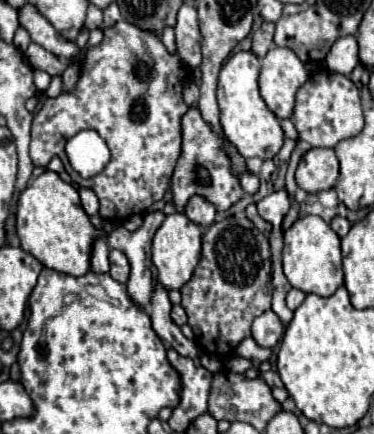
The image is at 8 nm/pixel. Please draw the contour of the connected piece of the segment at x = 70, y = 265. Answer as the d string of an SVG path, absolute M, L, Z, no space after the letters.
M46 171L42 175L38 175L18 197L18 205L16 205L16 233L20 237L20 247L24 251L28 251L34 259L38 259L44 267L60 271L60 273L68 273L68 275L86 275L90 269L90 247L92 241L100 235L92 223L90 217L84 213L84 209L80 207L80 197L74 185L68 185L60 179L58 173L54 171Z

